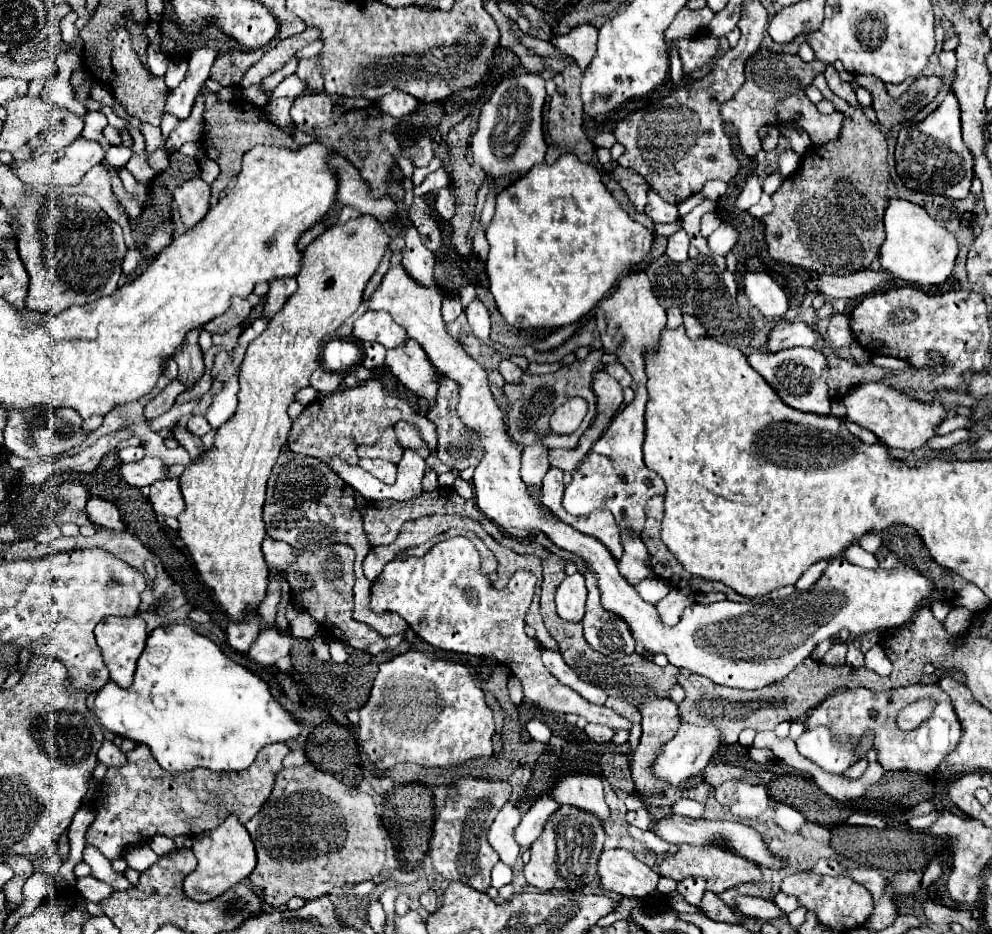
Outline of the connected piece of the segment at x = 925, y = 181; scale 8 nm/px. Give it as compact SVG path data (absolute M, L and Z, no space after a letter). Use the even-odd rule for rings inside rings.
M952 93L924 121L900 129L896 143L896 171L908 189L930 195L946 195L952 199L964 199L970 193L970 183L974 177L972 167L972 153L962 141L960 109Z

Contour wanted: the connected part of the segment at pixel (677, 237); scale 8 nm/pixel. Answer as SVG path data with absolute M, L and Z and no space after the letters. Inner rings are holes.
M678 231L668 239L668 249L666 255L672 261L686 261L688 259L688 249L690 249L690 237L686 235L686 231Z

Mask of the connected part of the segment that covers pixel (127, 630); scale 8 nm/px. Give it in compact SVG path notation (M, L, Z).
M140 615L104 617L96 625L96 641L102 649L110 679L118 687L130 687L134 681L136 661L146 645L146 623Z

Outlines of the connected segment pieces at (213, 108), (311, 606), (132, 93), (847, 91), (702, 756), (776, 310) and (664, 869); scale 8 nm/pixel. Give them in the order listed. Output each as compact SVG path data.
M206 91L204 93L204 129L202 129L202 145L206 149L208 159L216 161L220 165L220 175L212 183L212 205L218 201L220 187L228 185L234 175L240 173L240 161L242 155L254 147L254 145L284 145L290 149L296 149L296 143L290 135L280 131L264 113L264 109L254 107L250 103L244 103L242 99L222 101L216 97L216 93Z
M342 543L330 545L320 551L296 551L296 573L292 573L288 581L298 585L298 577L296 577L298 573L306 573L308 579L314 581L314 587L298 593L298 597L302 599L304 609L342 643L348 643L350 647L368 651L372 655L386 651L386 649L394 649L404 639L404 633L398 633L392 637L382 637L376 629L372 629L370 625L360 623L352 617L352 611L354 611L354 593L352 593L354 571L352 571L352 567L354 567L354 551Z
M116 27L108 35L112 51L110 61L112 61L114 75L116 75L116 79L110 81L110 87L112 87L112 91L114 91L116 101L126 109L126 113L128 113L130 117L136 117L136 119L140 119L140 121L146 121L146 123L150 123L150 125L160 125L160 121L162 121L162 111L164 111L169 90L163 78L150 75L150 73L142 67L138 55L136 55L134 49L132 49L132 43L130 43L128 33L128 30L124 27Z
M828 63L828 67L826 67L824 75L826 75L828 87L830 87L830 89L832 89L832 91L834 91L838 97L846 99L846 101L848 101L852 107L860 107L860 105L858 105L858 101L856 101L856 95L854 95L852 85L840 79L840 73L834 69L834 65L830 65L830 63Z
M682 723L676 737L664 745L662 753L656 757L656 763L654 763L654 773L658 777L662 777L664 781L672 783L672 785L680 785L684 783L688 777L694 777L698 773L704 771L704 767L708 765L708 761L712 759L712 755L722 747L722 731L714 725L704 725L704 727L698 727L698 725L688 725L688 723Z
M746 273L742 279L748 301L766 317L778 319L788 311L788 297L768 273Z
M680 845L678 853L674 857L668 857L660 863L660 875L670 877L674 881L682 881L686 877L702 875L706 877L706 891L722 893L730 887L736 887L740 883L748 881L760 881L760 869L754 863L748 863L746 859L738 859L738 855L730 855L730 851L724 851L720 847L692 847L692 845Z

